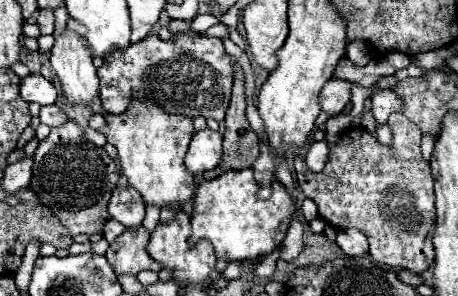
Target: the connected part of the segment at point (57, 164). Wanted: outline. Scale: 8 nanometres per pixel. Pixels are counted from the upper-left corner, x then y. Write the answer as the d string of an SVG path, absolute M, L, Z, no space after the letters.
M72 120L62 128L52 128L50 136L38 144L34 152L34 174L30 188L38 194L44 206L52 208L60 222L76 234L102 234L108 222L108 200L116 188L120 170L116 162L106 154L104 148L94 146L86 140L84 130Z

